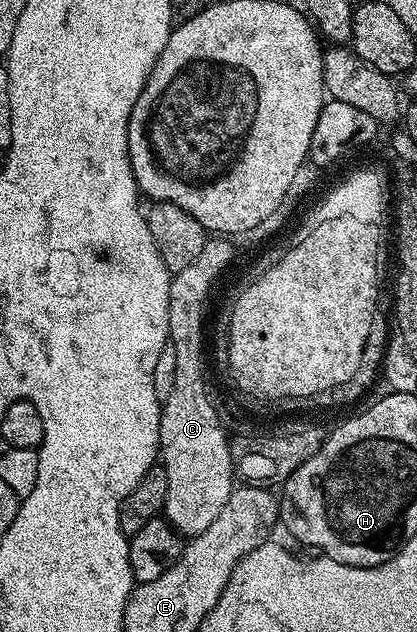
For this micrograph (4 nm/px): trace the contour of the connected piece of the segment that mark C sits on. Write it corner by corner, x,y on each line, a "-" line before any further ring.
213,236
206,241
203,252
198,258
187,264
187,268
176,271
169,279
169,342
175,352
175,388
171,396
163,400
161,407
161,427
157,433
159,439
159,462
165,468
167,476
167,500
163,517
178,534
186,539
195,538
207,532
208,526
219,516
223,504
235,489
235,471
229,444
230,435
225,435
225,426
209,399
209,390
205,387
205,301
209,298
209,289
213,281
224,272
233,258
232,241
221,236

